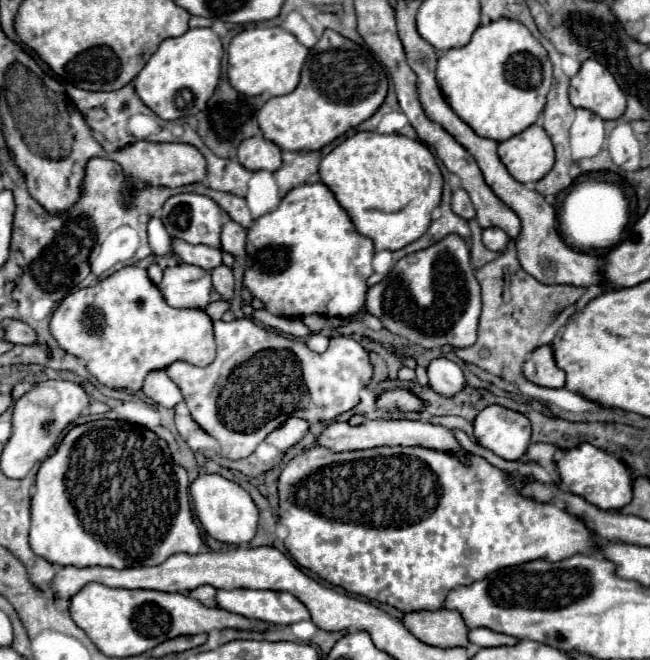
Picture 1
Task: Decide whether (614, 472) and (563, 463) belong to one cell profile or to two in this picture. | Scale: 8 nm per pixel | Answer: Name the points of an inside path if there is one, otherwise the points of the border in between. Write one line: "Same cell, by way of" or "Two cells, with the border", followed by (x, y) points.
Same cell, by way of (596, 481)

